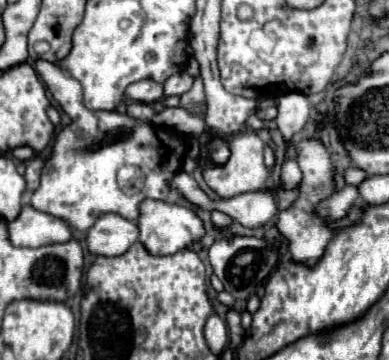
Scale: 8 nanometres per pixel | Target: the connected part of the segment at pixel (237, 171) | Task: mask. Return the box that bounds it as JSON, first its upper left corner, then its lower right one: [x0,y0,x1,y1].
[200,131,268,199]

